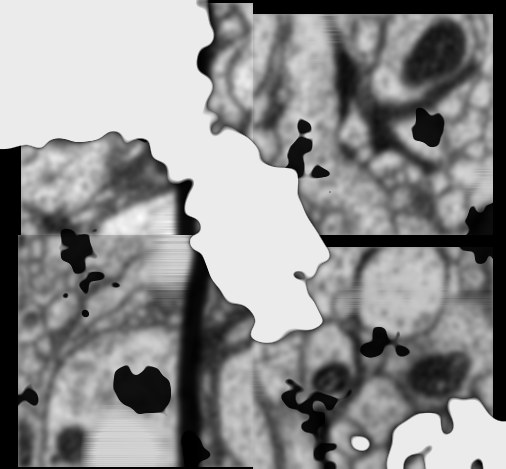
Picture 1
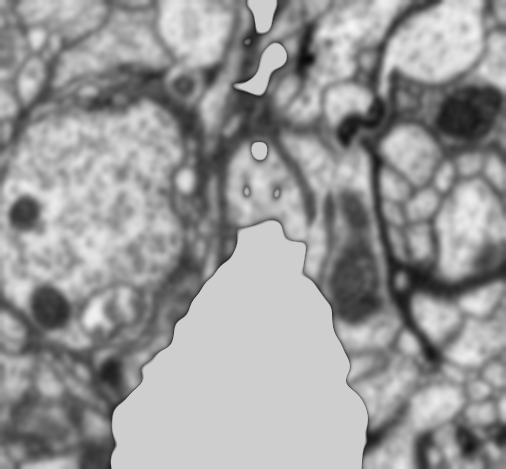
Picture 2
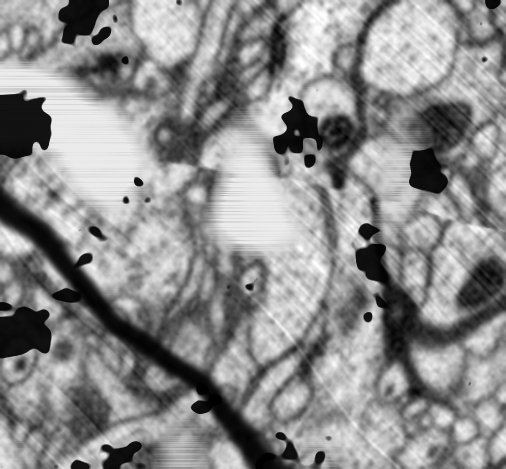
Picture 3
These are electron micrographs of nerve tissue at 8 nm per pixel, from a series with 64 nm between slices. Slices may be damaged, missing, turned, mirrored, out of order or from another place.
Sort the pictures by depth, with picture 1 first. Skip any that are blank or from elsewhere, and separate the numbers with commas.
1, 3, 2

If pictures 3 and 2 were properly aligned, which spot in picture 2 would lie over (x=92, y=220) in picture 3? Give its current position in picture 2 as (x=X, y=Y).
(x=89, y=203)

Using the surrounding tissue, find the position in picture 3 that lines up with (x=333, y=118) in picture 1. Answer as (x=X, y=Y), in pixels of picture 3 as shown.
(x=370, y=364)

